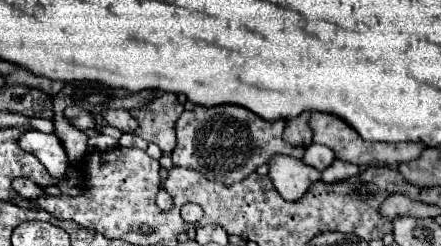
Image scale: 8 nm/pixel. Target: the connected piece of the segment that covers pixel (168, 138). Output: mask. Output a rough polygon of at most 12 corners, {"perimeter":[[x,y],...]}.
{"perimeter":[[163,93],[129,113],[139,121],[139,137],[175,149],[175,121],[183,105]]}

